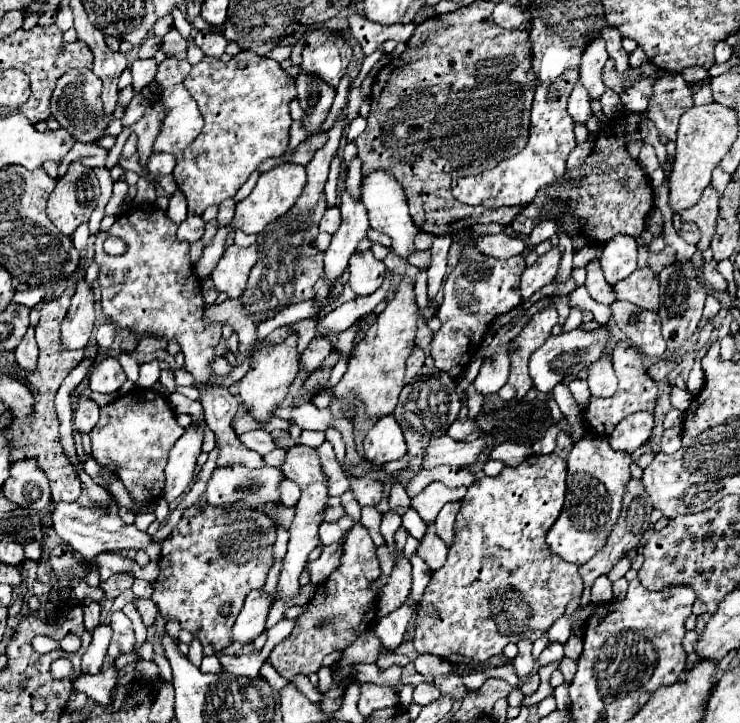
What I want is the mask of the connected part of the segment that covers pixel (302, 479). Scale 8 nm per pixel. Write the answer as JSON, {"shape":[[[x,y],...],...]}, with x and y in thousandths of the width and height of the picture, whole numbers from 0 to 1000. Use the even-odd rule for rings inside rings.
{"shape":[[[397,615],[386,624],[386,632],[378,643],[378,649],[384,651],[384,657],[397,665],[405,676],[408,676],[408,687],[400,698],[400,715],[392,726],[392,751],[389,751],[389,765],[384,770],[384,787],[378,793],[378,804],[376,804],[376,815],[381,820],[384,828],[389,826],[397,826],[405,815],[405,806],[403,806],[403,798],[416,776],[416,765],[432,754],[432,746],[430,746],[430,729],[432,723],[438,721],[438,704],[441,704],[441,693],[446,687],[443,682],[443,660],[438,657],[435,646],[432,646],[432,632],[427,627],[427,621],[419,621],[419,618],[408,618],[408,615]]]}

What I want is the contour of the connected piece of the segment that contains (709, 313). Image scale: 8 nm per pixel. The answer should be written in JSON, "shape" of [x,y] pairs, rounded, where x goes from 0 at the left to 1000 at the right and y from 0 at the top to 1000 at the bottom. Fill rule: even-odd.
{"shape":[[[957,408],[954,422],[951,422],[951,438],[949,438],[949,447],[954,447],[957,441],[962,441],[973,427],[976,427],[973,414],[970,414],[970,411],[965,411],[965,408]]]}

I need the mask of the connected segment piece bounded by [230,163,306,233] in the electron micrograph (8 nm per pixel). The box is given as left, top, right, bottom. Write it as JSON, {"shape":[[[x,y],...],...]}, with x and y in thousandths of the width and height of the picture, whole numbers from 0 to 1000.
{"shape":[[[384,225],[378,231],[370,231],[368,237],[359,237],[351,242],[343,264],[319,284],[319,300],[316,308],[311,311],[314,317],[327,317],[330,322],[351,322],[362,308],[384,297],[397,278],[405,272],[408,261],[414,256],[414,234],[408,228],[397,225]]]}

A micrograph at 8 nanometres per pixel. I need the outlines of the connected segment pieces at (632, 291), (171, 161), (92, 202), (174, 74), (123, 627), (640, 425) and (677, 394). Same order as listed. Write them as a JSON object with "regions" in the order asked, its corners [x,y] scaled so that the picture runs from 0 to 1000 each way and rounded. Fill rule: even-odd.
{"regions":[[[[878,369],[859,372],[843,389],[835,389],[830,397],[832,416],[851,416],[870,427],[889,430],[889,380]]],[[[205,212],[200,217],[200,234],[208,242],[230,242],[235,228],[238,228],[238,220],[230,212]]],[[[97,225],[92,239],[78,248],[76,261],[65,275],[65,300],[81,322],[97,328],[103,314],[119,308],[127,286],[132,284],[135,256],[124,234]]],[[[222,82],[214,93],[214,101],[211,101],[211,112],[216,120],[230,120],[230,118],[238,118],[238,115],[246,115],[249,107],[254,107],[259,90],[251,84],[251,82]]],[[[168,845],[151,848],[149,856],[151,856],[149,864],[151,864],[154,878],[151,878],[151,887],[149,887],[149,895],[146,895],[146,909],[157,911],[159,906],[178,900],[178,895],[181,895],[181,867],[178,867],[178,859],[168,851]]],[[[857,571],[846,577],[830,599],[822,604],[827,621],[857,627],[868,613],[876,610],[884,591],[884,574],[878,571]]],[[[908,534],[907,557],[911,564],[926,570],[936,552],[938,548],[928,539],[919,539],[914,534]]]]}

